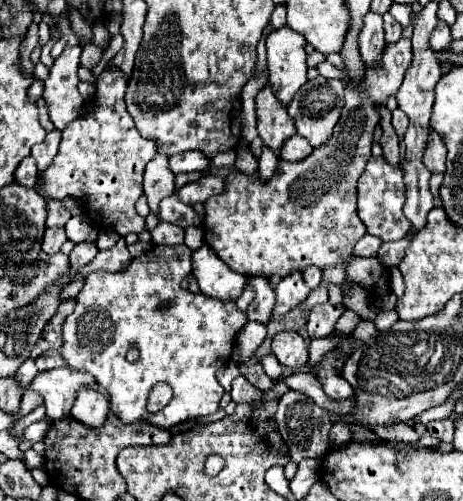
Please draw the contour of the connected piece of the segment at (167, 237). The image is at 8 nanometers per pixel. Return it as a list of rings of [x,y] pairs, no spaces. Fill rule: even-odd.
[[[159,222],[155,230],[151,232],[153,244],[183,244],[183,228],[181,226],[171,226],[169,222]]]

